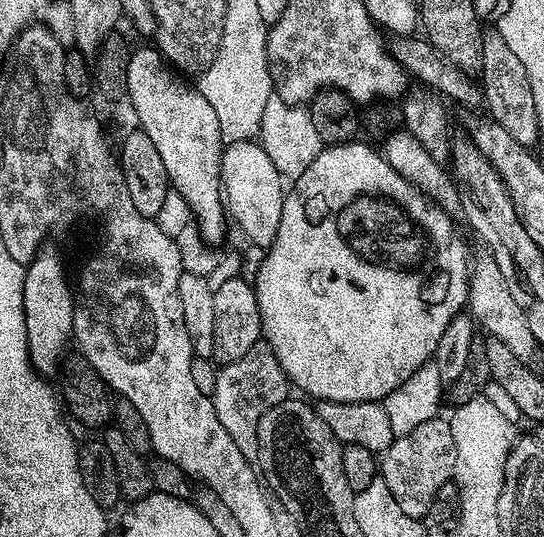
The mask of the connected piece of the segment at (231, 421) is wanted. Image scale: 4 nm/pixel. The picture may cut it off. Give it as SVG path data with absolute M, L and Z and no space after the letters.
M269 345L253 347L244 357L218 367L216 389L212 396L216 417L220 417L220 425L228 429L236 447L248 457L258 454L258 426L260 417L268 413L276 405L288 398L288 380L284 369Z

